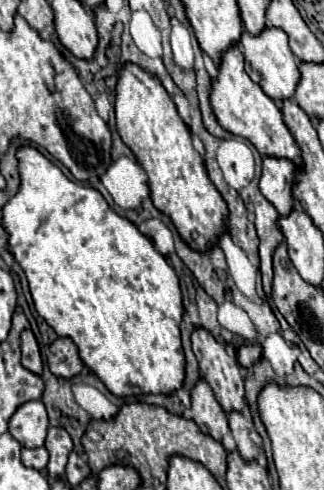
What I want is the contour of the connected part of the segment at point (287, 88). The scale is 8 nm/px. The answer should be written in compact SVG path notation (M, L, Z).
M266 25L258 35L252 35L248 31L242 33L240 45L244 49L244 59L246 59L246 73L254 83L262 87L262 91L274 99L288 99L294 95L296 83L298 83L298 59L294 59L294 53L288 47L286 33L278 27Z

